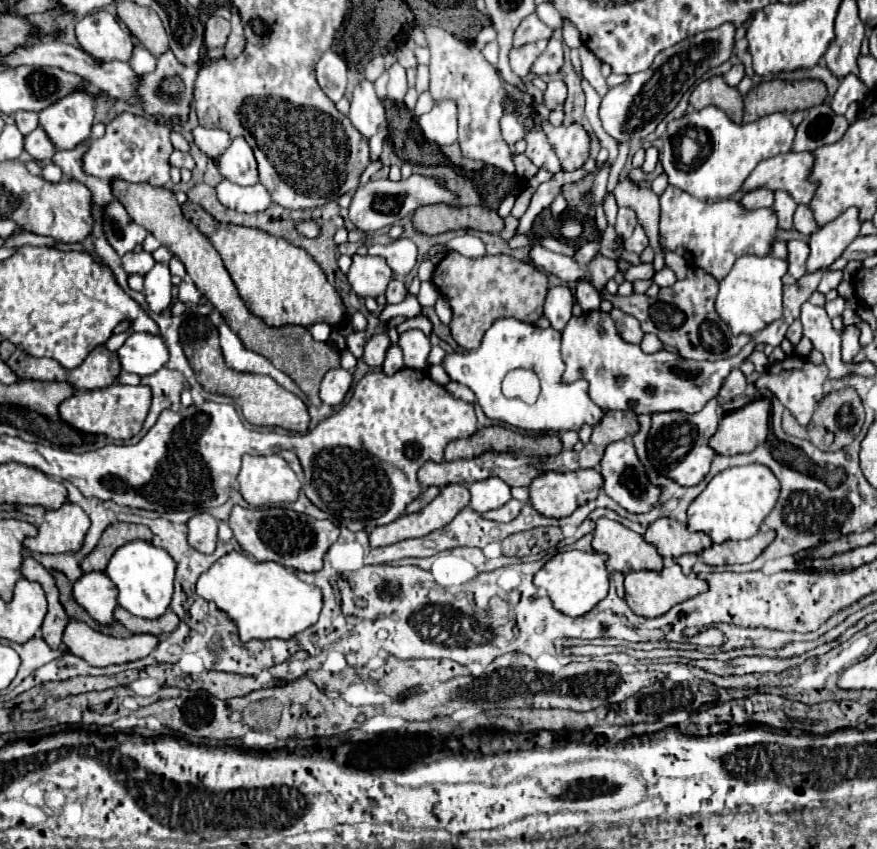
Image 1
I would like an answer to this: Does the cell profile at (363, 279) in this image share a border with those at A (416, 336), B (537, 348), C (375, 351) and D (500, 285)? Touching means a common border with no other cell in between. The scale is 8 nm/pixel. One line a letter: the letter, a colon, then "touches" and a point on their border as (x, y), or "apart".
A: apart
B: apart
C: apart
D: apart

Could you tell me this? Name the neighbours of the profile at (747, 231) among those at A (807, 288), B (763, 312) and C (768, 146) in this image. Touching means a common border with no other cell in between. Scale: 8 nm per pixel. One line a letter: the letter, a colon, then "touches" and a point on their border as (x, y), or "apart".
A: apart
B: touches (741, 257)
C: touches (698, 197)

